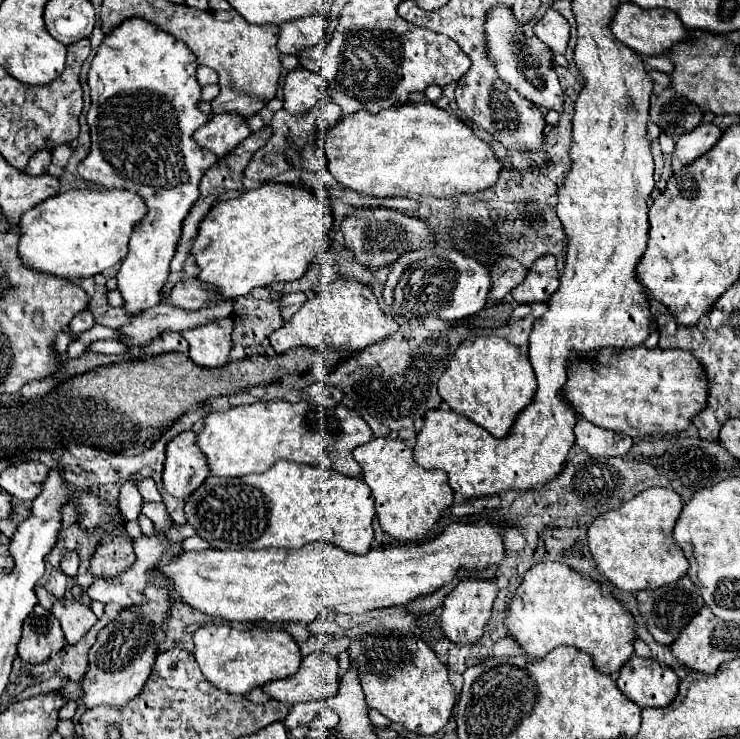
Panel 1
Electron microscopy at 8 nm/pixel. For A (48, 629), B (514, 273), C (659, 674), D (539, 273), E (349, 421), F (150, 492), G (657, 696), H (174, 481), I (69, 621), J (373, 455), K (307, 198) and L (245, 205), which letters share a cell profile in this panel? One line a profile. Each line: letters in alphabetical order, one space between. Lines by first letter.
A
B
C G
D
E
F
H
I
J
K L

